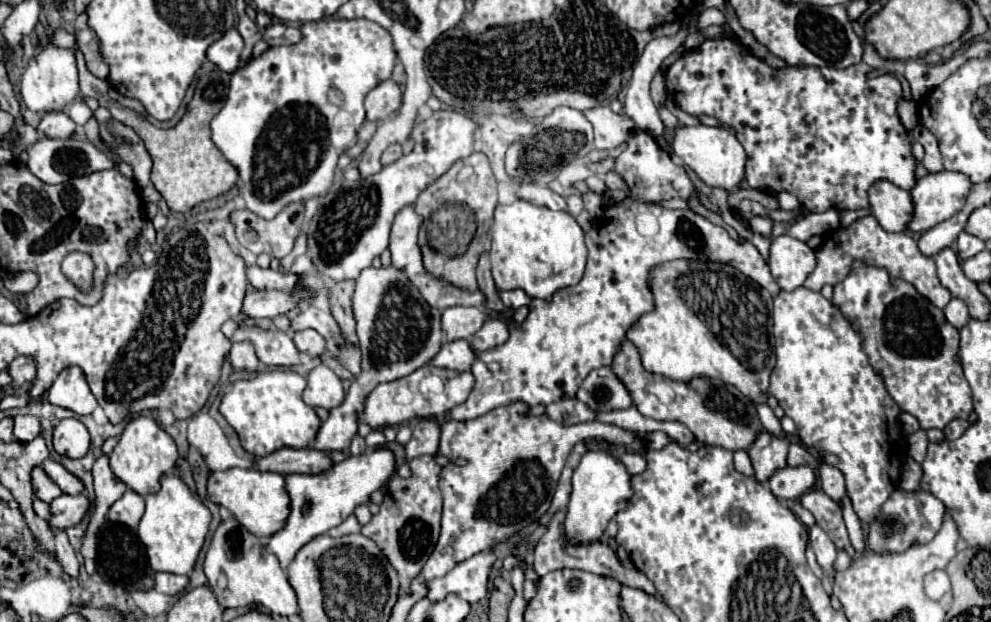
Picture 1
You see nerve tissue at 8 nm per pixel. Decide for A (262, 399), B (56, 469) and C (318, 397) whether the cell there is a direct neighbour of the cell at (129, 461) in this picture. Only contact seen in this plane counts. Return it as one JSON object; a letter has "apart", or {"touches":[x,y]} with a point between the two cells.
{"A":"apart","B":"apart","C":"apart"}

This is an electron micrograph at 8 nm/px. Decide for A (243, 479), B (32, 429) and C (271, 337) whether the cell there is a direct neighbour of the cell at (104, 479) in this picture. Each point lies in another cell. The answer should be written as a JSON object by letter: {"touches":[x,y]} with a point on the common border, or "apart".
{"A":"apart","B":"apart","C":"apart"}

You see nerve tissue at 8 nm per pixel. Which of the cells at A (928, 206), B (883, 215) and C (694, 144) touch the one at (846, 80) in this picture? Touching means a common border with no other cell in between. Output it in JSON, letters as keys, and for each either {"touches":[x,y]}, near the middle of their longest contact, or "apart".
{"A":{"touches":[914,185]},"B":{"touches":[887,181]},"C":{"touches":[745,153]}}

